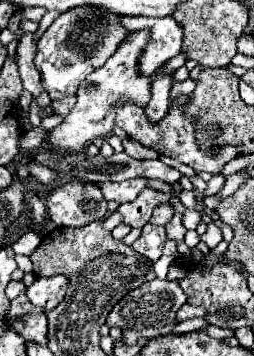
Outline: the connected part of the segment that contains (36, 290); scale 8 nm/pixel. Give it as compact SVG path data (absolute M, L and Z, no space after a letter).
M61 274L49 276L49 278L35 278L31 286L27 286L25 294L31 304L41 306L45 310L53 310L65 296L69 280Z

